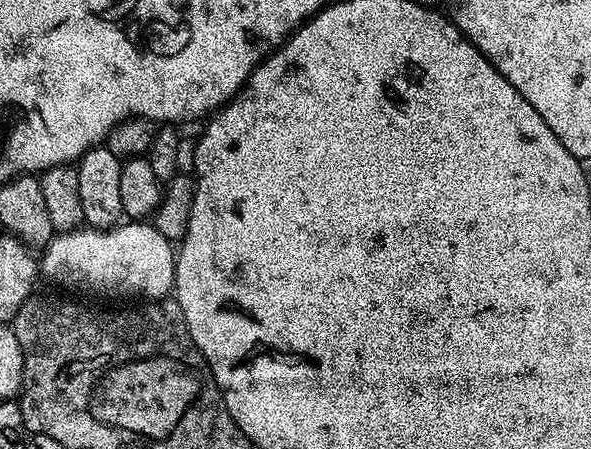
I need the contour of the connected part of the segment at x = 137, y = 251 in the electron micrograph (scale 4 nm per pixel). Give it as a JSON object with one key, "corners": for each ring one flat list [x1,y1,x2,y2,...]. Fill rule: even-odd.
{"corners":[[120,223,113,229,92,229,90,227,80,228,74,233,61,233,51,239,50,245,41,253,41,273,44,278,52,277,55,281,64,281,67,285,104,285,107,289,112,289,115,293,136,293,139,299,163,299,174,290,175,287,175,259,177,253,173,248,172,242,165,239,165,235,161,235,161,231,157,231,154,224,151,223]]}

